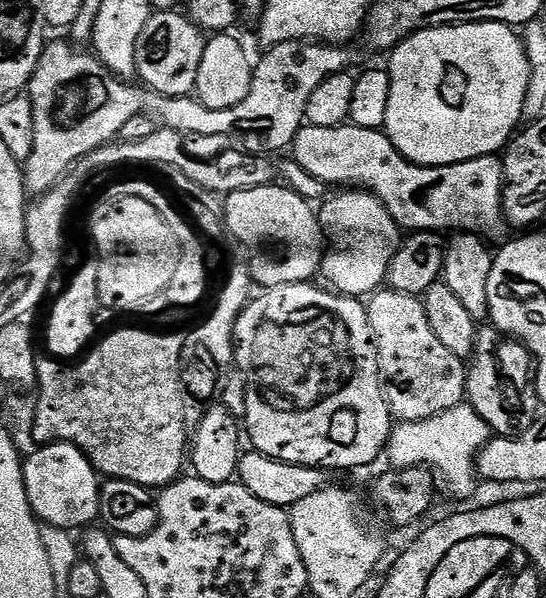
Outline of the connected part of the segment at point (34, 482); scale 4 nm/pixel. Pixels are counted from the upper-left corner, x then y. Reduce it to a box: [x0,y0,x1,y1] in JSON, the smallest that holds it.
[23,443,102,531]

